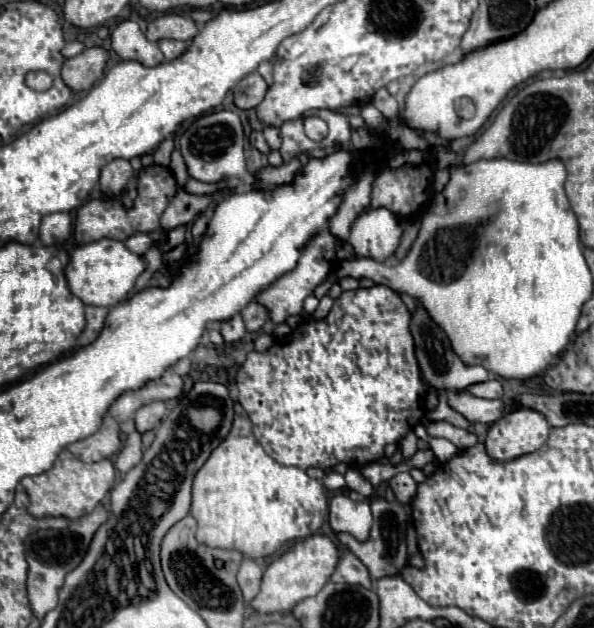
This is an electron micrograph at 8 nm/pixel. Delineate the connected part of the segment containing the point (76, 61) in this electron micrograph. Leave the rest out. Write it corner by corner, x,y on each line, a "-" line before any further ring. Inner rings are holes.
101,46
83,50
81,54
69,58
63,64
61,74
63,74
65,84
73,92
81,92
81,90
87,92
103,76
107,60
109,60
109,52

